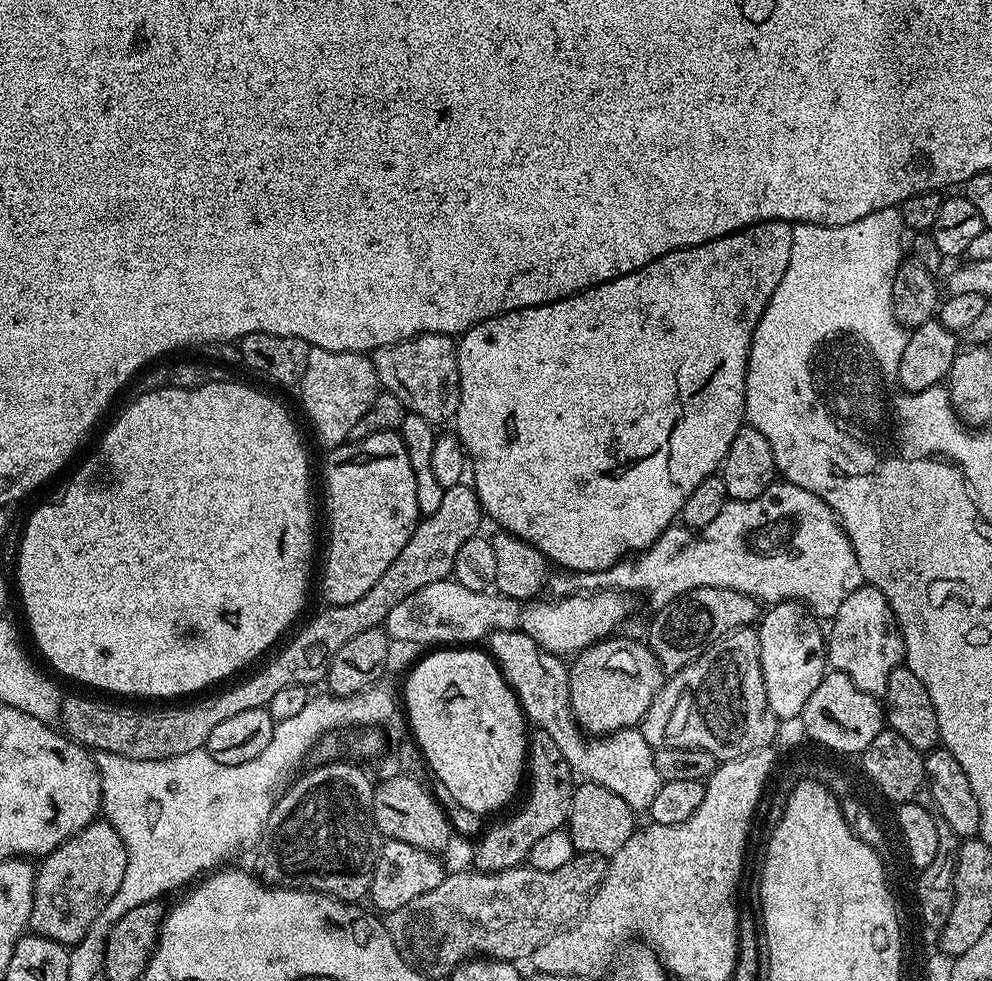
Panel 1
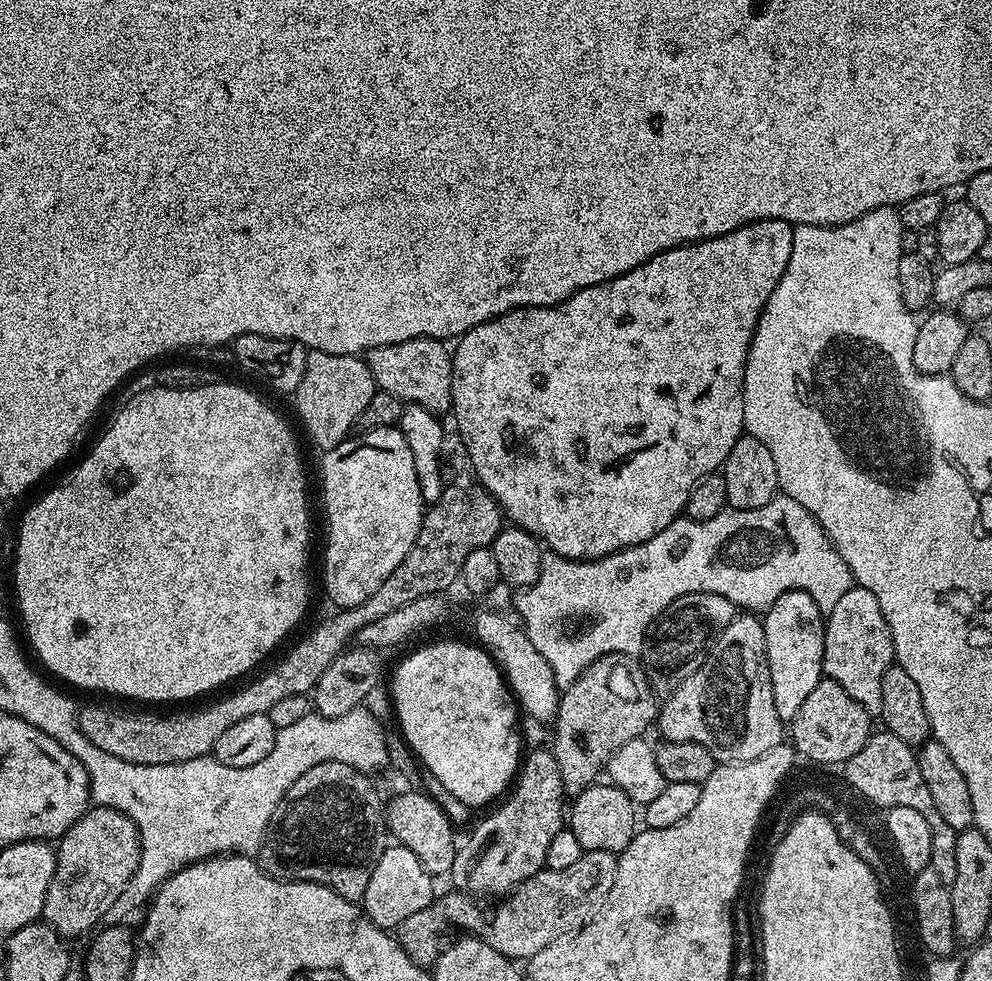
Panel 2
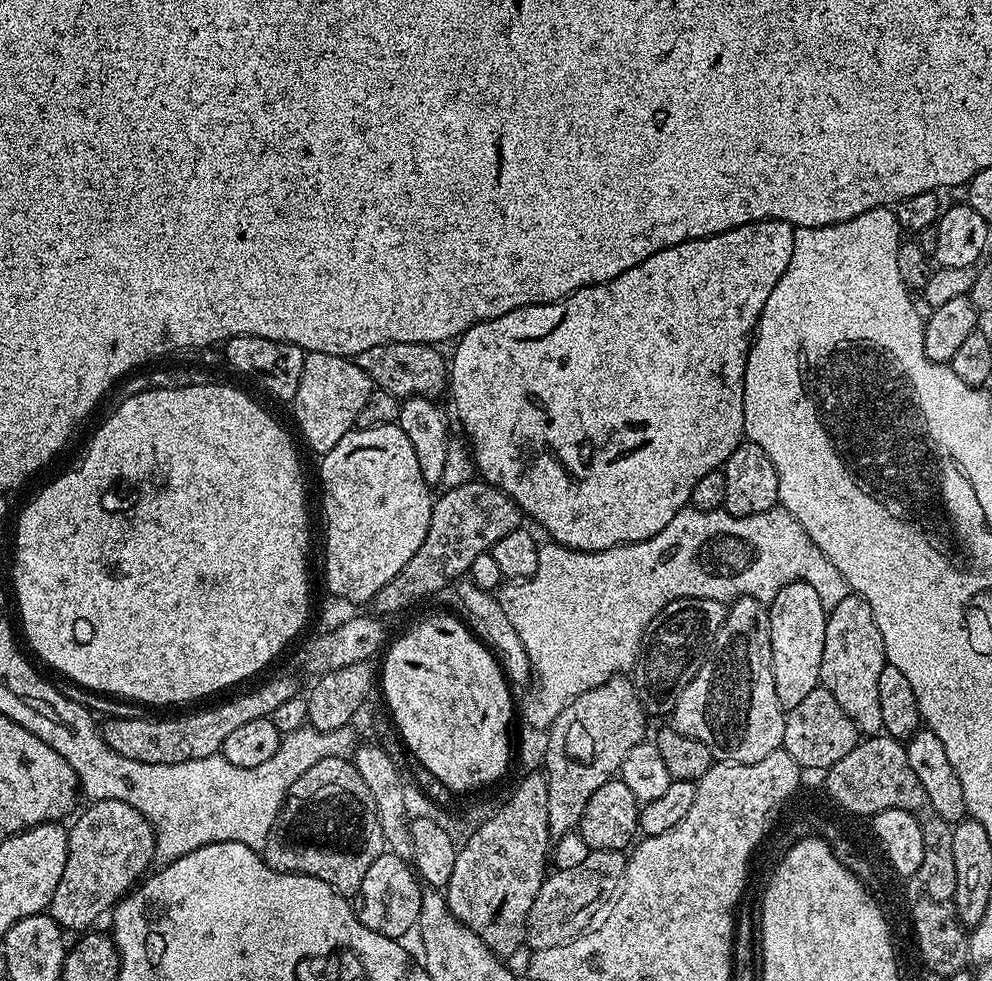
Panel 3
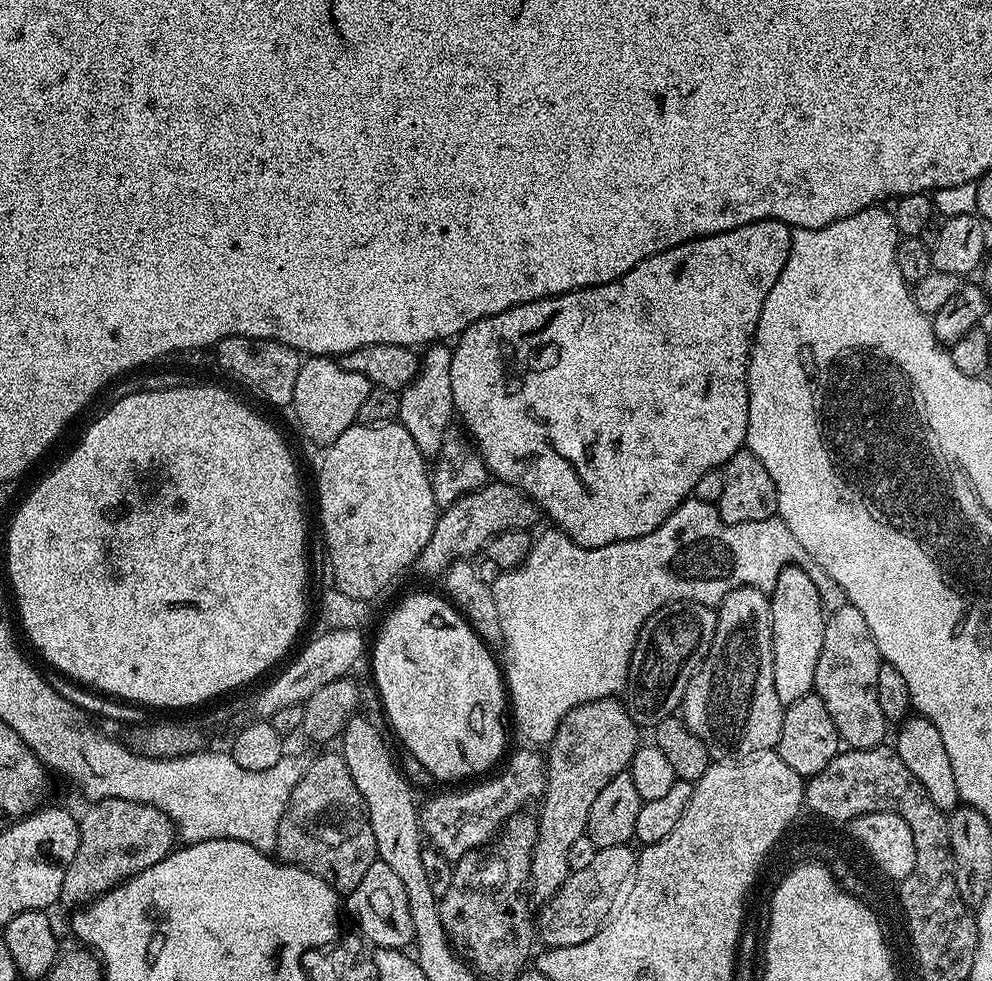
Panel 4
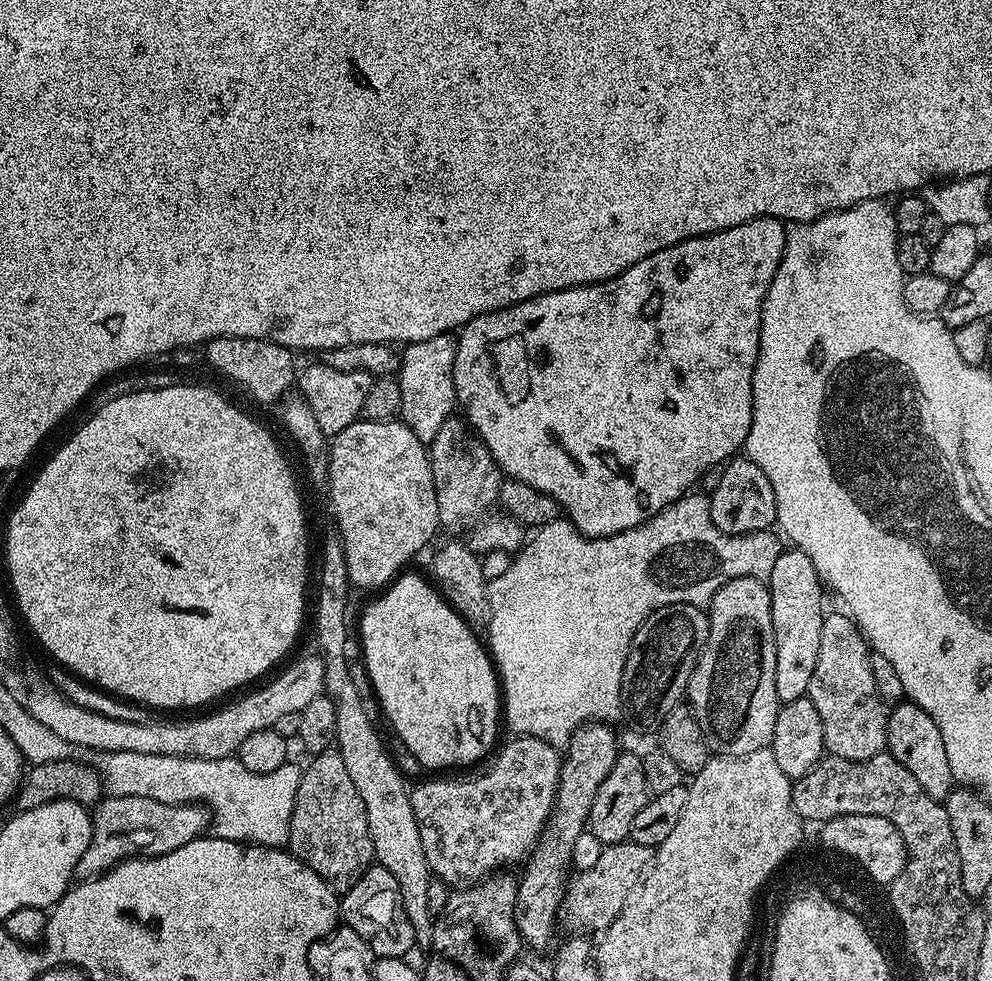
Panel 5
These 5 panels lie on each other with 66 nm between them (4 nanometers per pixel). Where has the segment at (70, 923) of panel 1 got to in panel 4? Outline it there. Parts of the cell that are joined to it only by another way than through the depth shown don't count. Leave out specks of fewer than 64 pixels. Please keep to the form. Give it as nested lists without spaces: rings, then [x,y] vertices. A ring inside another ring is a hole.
[[[109,796],[89,803],[84,816],[79,817],[80,841],[78,854],[62,878],[59,903],[83,906],[91,904],[111,888],[117,888],[125,880],[142,870],[162,862],[178,844],[176,826],[162,810],[137,800]]]

